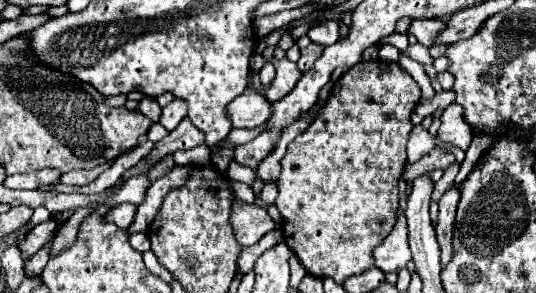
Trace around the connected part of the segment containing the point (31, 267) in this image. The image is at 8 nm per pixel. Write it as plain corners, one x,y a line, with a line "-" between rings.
53,239
48,242
41,250
37,251
30,259
24,263
24,270
27,276
40,275
50,258
50,249

